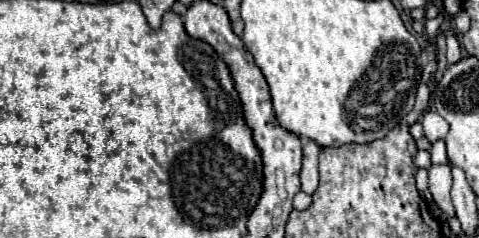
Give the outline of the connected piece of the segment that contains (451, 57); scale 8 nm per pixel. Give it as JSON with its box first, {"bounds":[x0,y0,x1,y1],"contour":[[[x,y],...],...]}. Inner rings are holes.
{"bounds":[446,35,462,63],"contour":[[[446,35],[446,41],[448,41],[448,63],[456,63],[462,55],[460,55],[460,45],[458,45],[458,39],[456,35]]]}

